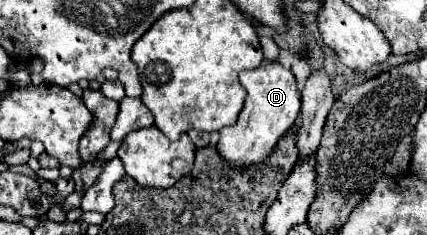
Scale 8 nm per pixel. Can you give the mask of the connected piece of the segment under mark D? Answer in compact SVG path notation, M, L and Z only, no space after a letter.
M265 60L255 70L243 70L239 74L239 80L247 90L245 106L233 126L225 126L219 130L221 138L217 148L219 154L223 158L229 158L233 166L247 168L267 158L267 154L273 150L275 142L279 140L279 134L287 132L297 122L301 112L301 94L293 72L283 68L279 62Z

